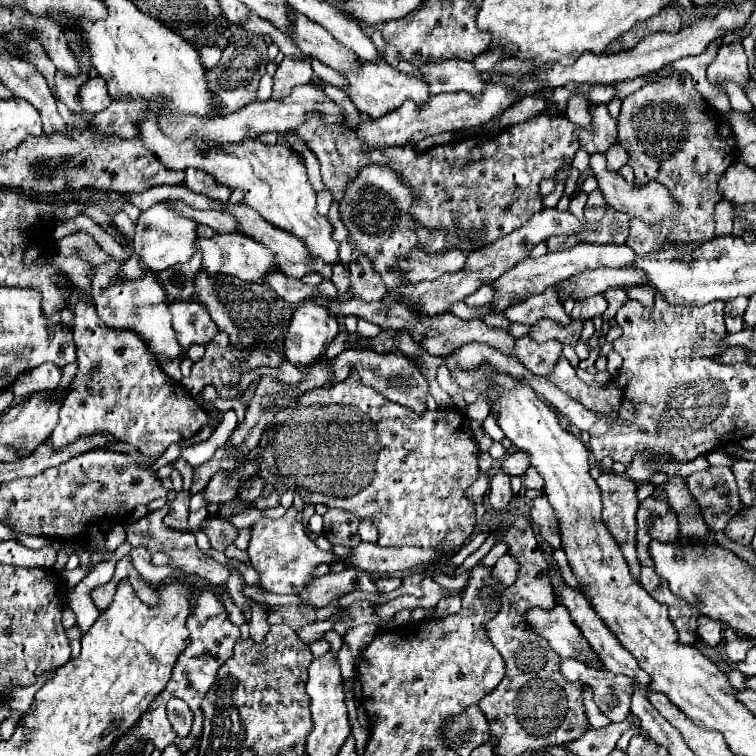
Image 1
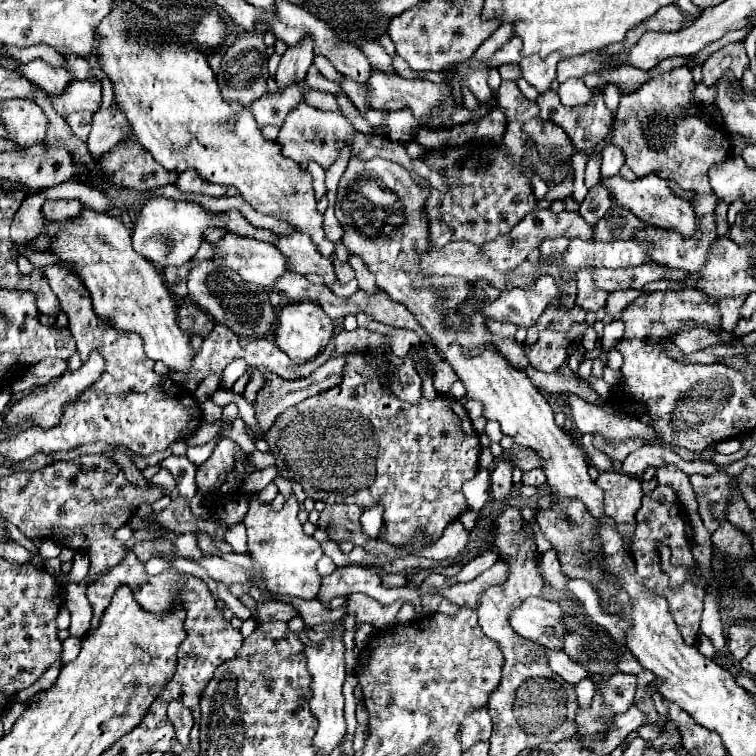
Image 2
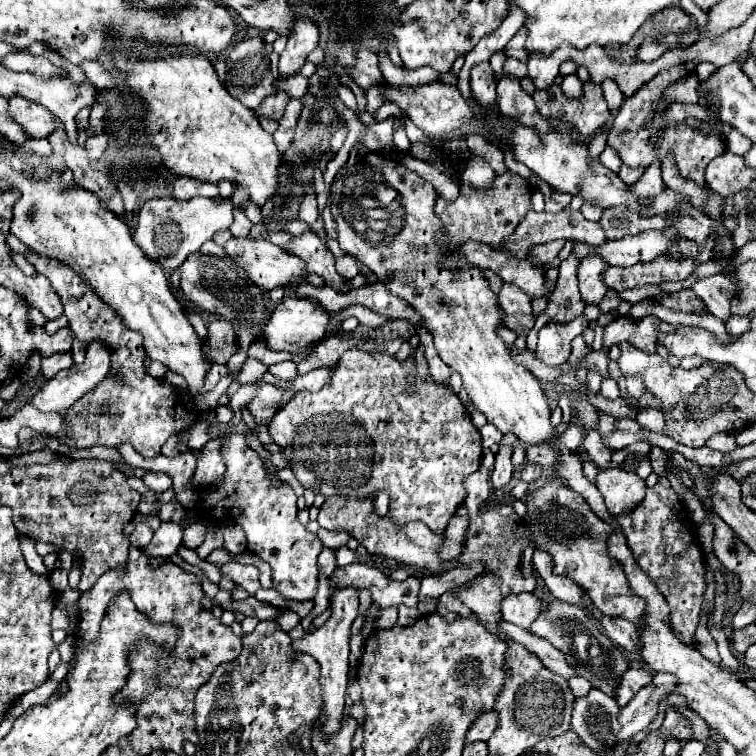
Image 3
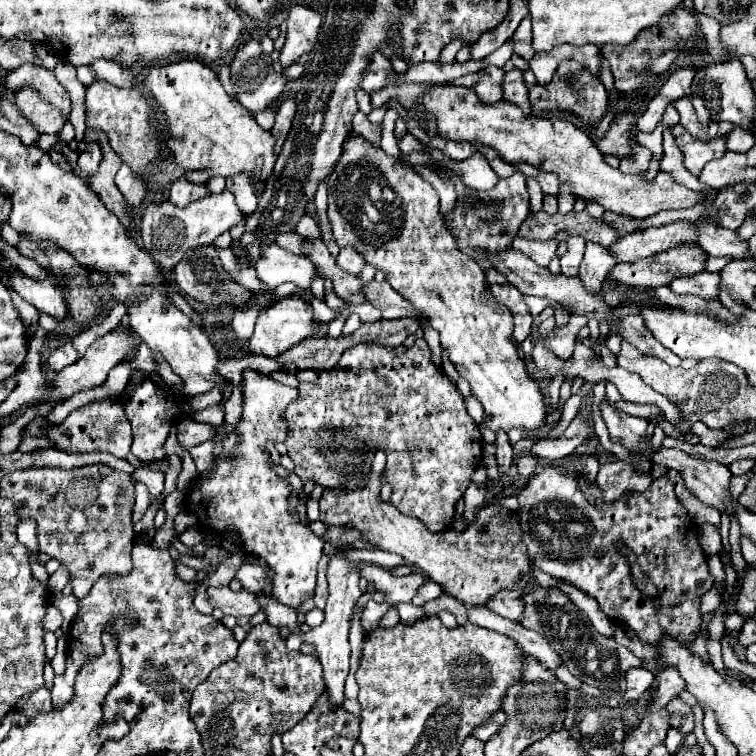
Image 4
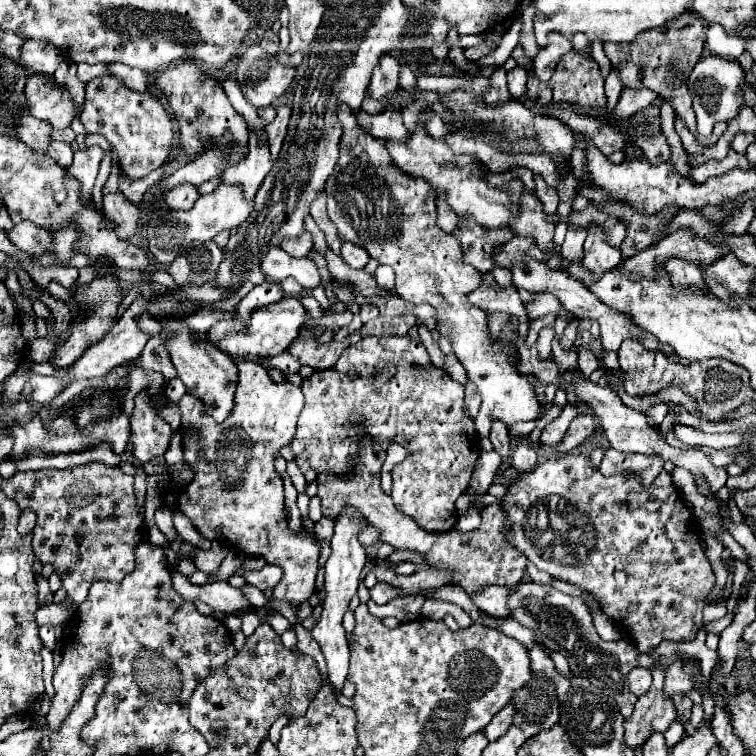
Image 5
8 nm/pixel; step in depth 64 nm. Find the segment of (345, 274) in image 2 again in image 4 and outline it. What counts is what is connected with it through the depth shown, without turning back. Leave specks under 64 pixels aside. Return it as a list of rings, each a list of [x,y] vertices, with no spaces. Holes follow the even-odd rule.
[[[342,248],[340,256],[336,258],[336,264],[354,276],[360,274],[360,270],[364,268],[364,260],[360,260],[360,256],[356,256],[356,252],[352,252],[352,248]]]

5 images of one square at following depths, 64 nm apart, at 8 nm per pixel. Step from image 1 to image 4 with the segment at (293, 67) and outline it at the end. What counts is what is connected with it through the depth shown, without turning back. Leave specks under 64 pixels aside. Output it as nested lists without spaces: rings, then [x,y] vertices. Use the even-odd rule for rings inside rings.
[[[292,6],[288,14],[288,38],[280,52],[280,66],[288,68],[306,52],[310,52],[318,42],[320,14],[306,6]]]

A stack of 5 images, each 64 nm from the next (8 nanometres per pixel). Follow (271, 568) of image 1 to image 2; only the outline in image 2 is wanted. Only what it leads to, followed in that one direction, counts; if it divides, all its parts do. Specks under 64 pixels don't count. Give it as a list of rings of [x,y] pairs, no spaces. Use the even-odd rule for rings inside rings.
[[[252,496],[250,510],[244,518],[244,524],[248,528],[248,554],[260,564],[268,592],[312,600],[316,598],[322,580],[316,570],[316,562],[324,552],[320,548],[320,542],[304,534],[302,524],[298,522],[298,510],[300,508],[294,496],[286,500],[282,512],[274,512],[270,504],[260,504],[258,496]]]

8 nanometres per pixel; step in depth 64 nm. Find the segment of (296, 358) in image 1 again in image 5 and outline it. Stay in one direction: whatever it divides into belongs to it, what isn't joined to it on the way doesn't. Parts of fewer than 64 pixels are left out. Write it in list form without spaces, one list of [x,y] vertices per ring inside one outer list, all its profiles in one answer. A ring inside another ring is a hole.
[[[284,296],[280,302],[256,310],[250,316],[248,326],[244,326],[244,322],[238,318],[218,322],[216,328],[206,332],[206,340],[212,342],[216,348],[220,348],[224,354],[230,354],[234,358],[248,358],[248,356],[270,358],[284,352],[292,344],[292,340],[296,340],[298,332],[304,328],[304,322],[306,322],[306,308],[302,306],[302,302],[298,298]]]

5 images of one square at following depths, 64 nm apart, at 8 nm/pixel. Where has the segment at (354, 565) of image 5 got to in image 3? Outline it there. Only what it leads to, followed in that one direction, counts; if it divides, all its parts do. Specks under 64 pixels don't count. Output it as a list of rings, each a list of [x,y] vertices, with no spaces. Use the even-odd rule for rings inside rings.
[[[354,588],[336,590],[336,592],[332,592],[330,600],[332,600],[332,616],[328,618],[328,622],[324,626],[320,626],[320,630],[304,634],[302,640],[294,640],[296,648],[300,648],[300,652],[310,654],[320,664],[322,716],[324,716],[322,732],[326,736],[336,734],[340,730],[342,720],[344,720],[342,708],[344,708],[344,692],[346,692],[346,684],[348,684],[348,652],[350,652],[348,632],[350,632],[350,626],[358,614],[358,592]]]

